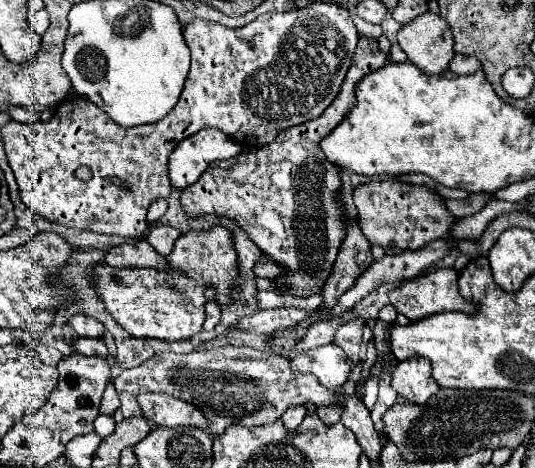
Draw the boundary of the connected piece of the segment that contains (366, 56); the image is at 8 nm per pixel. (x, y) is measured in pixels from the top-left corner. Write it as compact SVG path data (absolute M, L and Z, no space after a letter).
M361 36L341 92L321 118L285 130L275 142L271 142L271 146L257 148L255 154L239 154L233 168L207 168L201 180L181 192L181 204L187 214L225 214L237 220L265 254L287 268L287 274L279 278L281 282L291 284L287 294L317 294L337 258L339 246L345 238L343 210L337 202L341 180L339 170L325 158L325 154L321 154L321 150L317 150L317 142L329 134L329 130L341 122L345 110L353 106L355 82L369 74L369 70L379 70L385 62L387 54L381 52L377 38Z

